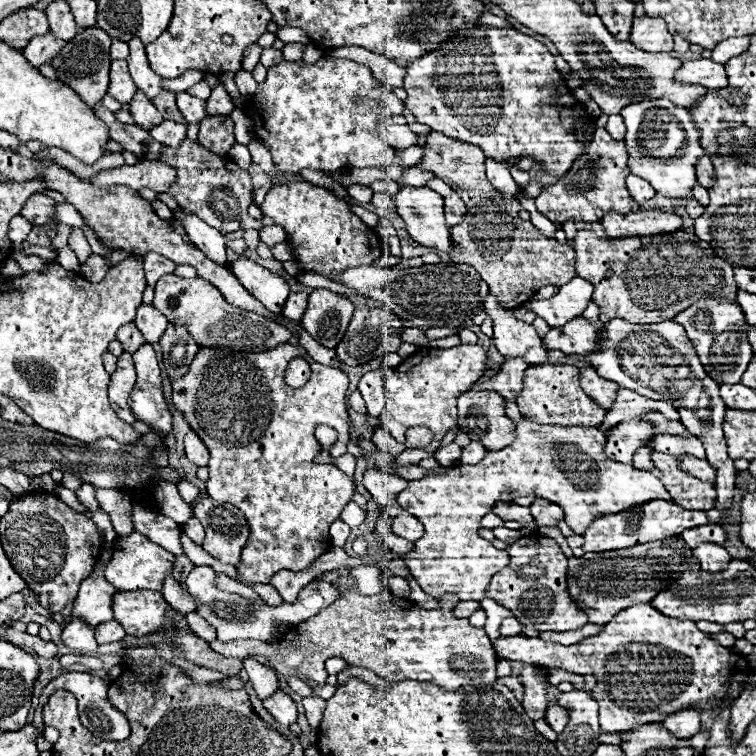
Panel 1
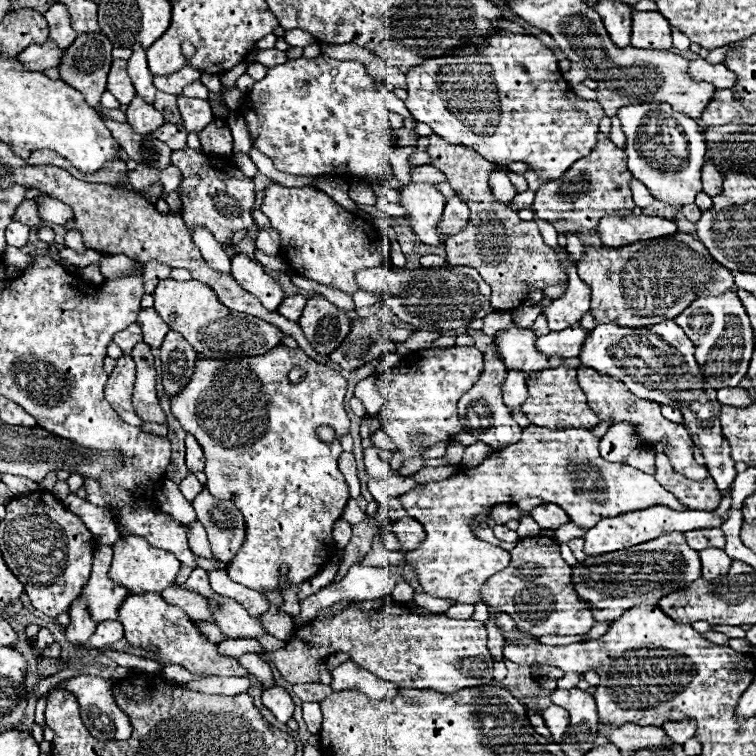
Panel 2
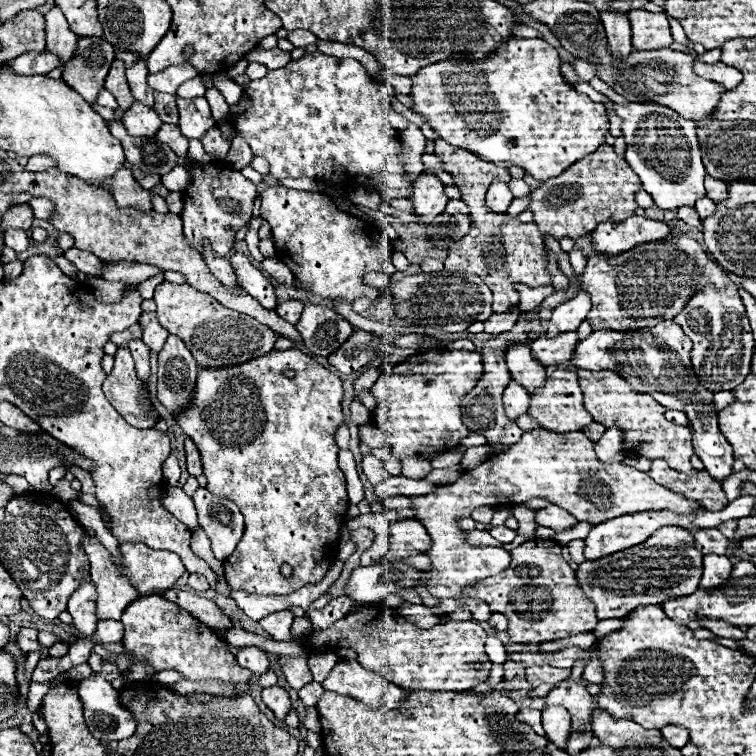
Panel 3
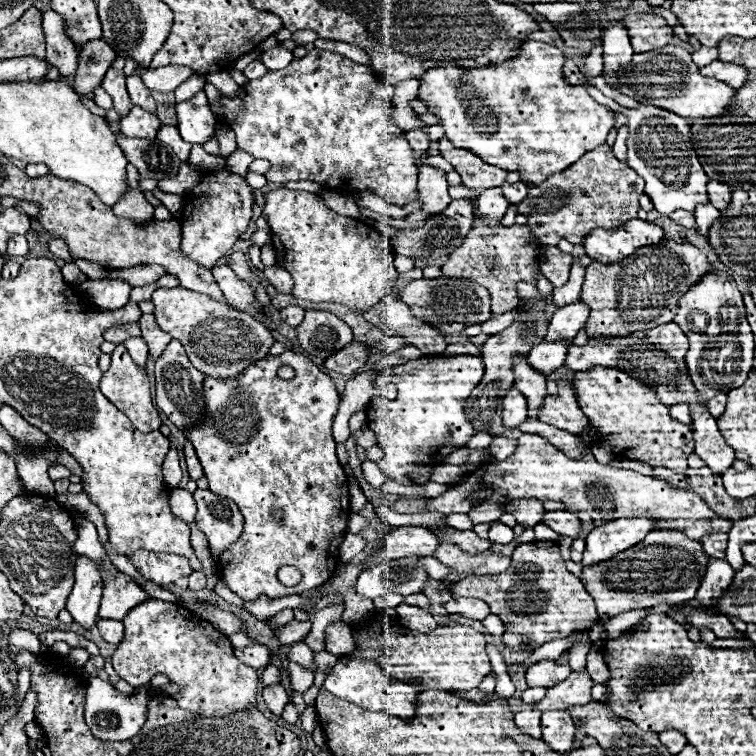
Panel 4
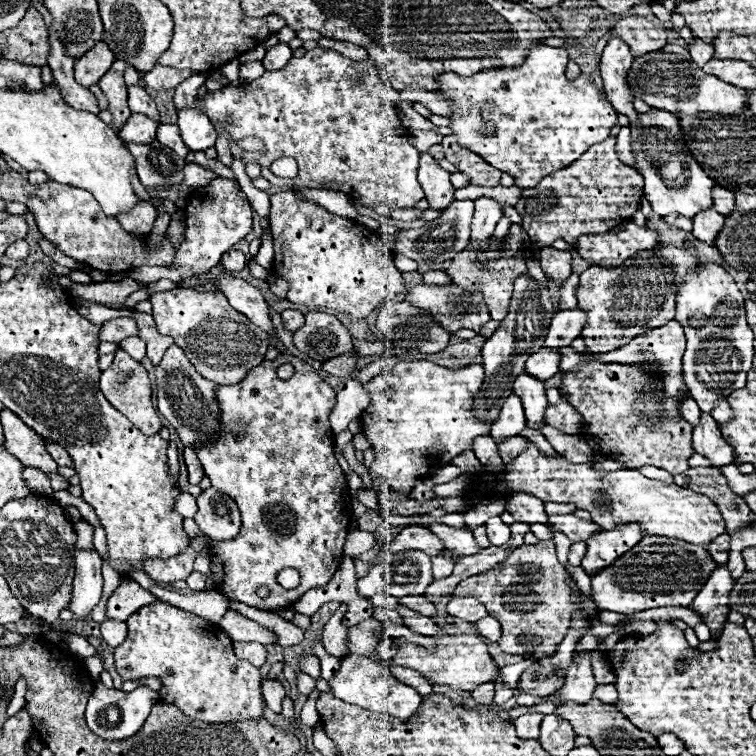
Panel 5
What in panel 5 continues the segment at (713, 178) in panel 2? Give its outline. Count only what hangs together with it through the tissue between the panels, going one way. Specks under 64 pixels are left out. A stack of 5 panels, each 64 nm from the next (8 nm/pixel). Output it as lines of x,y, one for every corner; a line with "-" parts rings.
714,186
712,196
714,196
714,208
716,208
716,212
720,212
722,216
732,214
732,208
734,208
734,192
730,192
726,188
720,188
720,186

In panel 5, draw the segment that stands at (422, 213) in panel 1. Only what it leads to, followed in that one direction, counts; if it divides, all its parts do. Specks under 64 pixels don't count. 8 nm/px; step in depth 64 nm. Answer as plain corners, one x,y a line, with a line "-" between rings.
428,152
420,154
418,182
426,194
426,200
432,210
444,210
454,200
454,186
450,182
450,172
446,172
438,160
434,160

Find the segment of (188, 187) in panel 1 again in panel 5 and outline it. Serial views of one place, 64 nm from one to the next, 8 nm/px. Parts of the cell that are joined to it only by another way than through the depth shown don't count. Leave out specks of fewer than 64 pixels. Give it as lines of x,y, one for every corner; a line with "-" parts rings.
220,178
214,180
212,184
206,184
200,188
198,194
188,196
188,206
186,206
186,240
178,248
174,256
174,266
172,268
148,268
140,266
130,272
130,278
142,280
144,284
156,282
160,278
180,282
184,276
192,274
204,274
214,268
222,254
230,250
238,240
246,238
246,234
252,230
252,208
250,202
246,200
244,192
240,190
238,182

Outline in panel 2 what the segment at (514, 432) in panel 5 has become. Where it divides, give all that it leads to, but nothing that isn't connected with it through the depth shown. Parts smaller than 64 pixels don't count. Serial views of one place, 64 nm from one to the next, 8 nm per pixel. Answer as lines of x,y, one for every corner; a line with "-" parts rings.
508,370
508,376
506,376
504,384
502,384
502,392
504,392
504,404
510,410
520,410
522,400
528,398
524,374
518,372
518,370

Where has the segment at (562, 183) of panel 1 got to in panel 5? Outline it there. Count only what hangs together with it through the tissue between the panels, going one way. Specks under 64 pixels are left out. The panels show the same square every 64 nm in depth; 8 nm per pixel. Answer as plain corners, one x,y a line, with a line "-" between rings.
610,136
608,140
594,144
580,160
568,168
544,176
536,188
522,190
516,210
522,216
520,226
524,232
528,232
532,244
546,248
556,238
574,244
582,234
608,232
610,228
632,220
642,194
642,176
618,158
616,136

